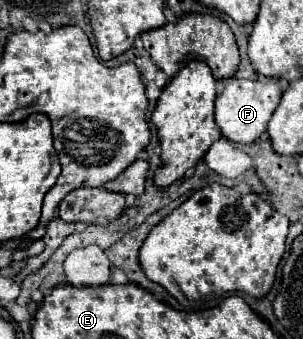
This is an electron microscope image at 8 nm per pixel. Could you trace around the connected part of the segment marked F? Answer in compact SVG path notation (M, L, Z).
M258 76L258 80L230 78L226 80L226 84L230 86L224 86L224 92L216 98L216 112L214 112L216 126L220 128L222 138L238 144L252 144L268 128L268 120L274 114L282 96L280 84L276 78L264 78L264 76Z

